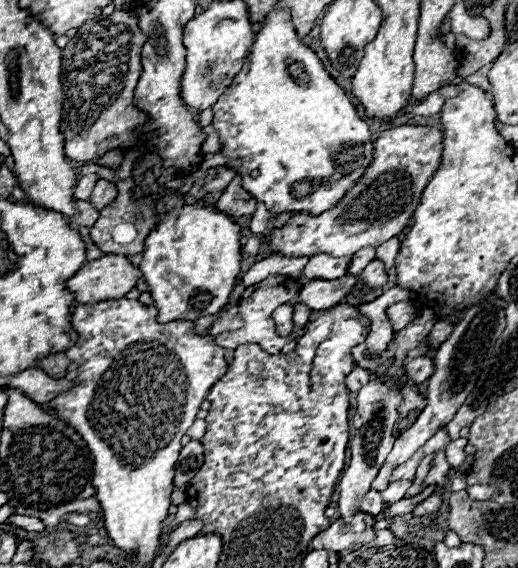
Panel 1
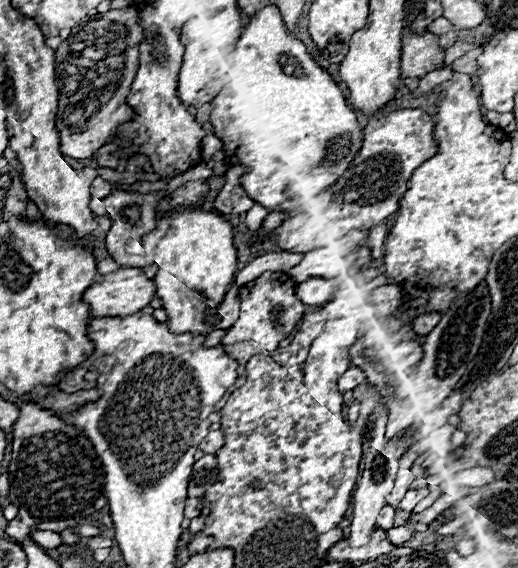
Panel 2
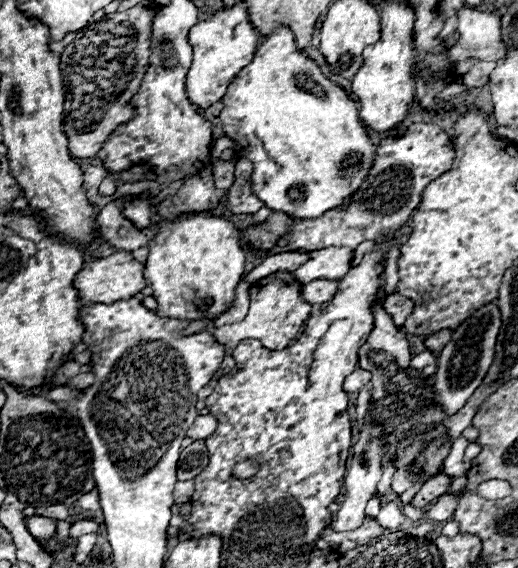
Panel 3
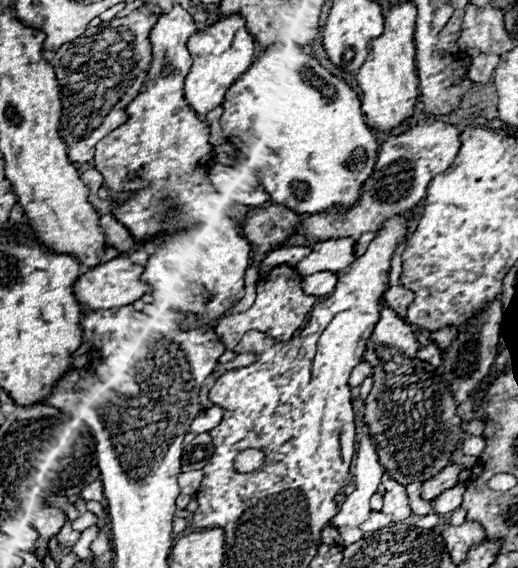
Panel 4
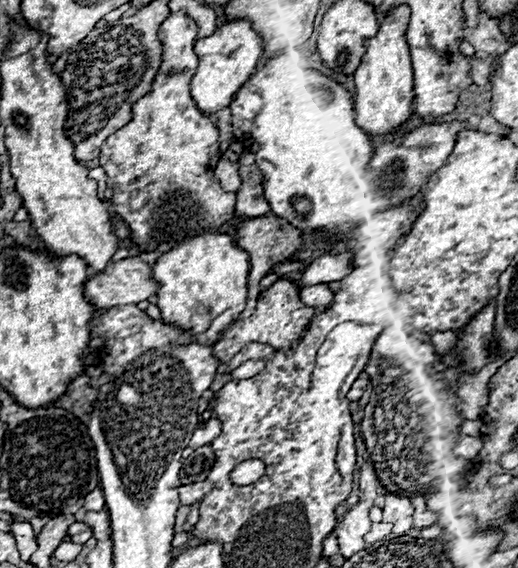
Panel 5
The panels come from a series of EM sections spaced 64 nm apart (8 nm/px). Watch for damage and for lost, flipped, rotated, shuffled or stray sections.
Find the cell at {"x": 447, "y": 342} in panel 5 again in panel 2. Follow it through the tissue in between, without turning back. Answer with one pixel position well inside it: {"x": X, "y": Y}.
{"x": 424, "y": 323}

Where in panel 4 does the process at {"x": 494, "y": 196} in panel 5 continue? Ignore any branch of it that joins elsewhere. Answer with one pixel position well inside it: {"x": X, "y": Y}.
{"x": 478, "y": 218}

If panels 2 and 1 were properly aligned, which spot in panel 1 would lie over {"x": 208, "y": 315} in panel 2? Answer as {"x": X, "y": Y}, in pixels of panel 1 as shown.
{"x": 196, "y": 301}

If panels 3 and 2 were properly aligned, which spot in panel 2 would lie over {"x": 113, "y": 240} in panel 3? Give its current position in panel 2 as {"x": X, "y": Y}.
{"x": 125, "y": 254}

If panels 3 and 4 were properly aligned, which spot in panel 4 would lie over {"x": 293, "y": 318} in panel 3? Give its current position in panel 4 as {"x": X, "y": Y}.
{"x": 296, "y": 312}

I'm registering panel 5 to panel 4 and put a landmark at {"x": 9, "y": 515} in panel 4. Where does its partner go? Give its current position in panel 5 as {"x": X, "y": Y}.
{"x": 13, "y": 515}

